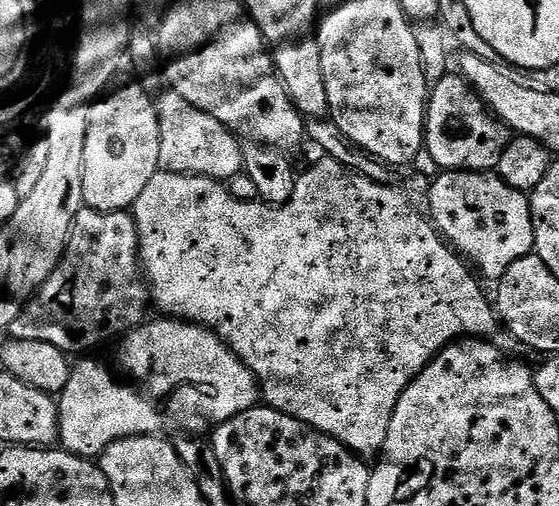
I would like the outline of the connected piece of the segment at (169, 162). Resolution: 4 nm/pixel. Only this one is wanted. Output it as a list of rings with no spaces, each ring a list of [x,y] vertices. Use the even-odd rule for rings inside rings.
[[[175,90],[163,91],[156,104],[160,124],[158,165],[170,174],[159,172],[152,176],[152,180],[148,180],[144,192],[140,192],[140,196],[134,201],[132,213],[138,229],[141,257],[148,260],[145,279],[156,310],[158,306],[157,313],[183,322],[193,322],[194,325],[203,326],[217,334],[219,340],[225,342],[230,351],[254,374],[260,387],[261,401],[265,405],[324,432],[330,438],[335,438],[363,460],[377,459],[384,448],[384,440],[388,440],[388,424],[392,424],[392,412],[396,412],[396,404],[408,384],[412,384],[412,380],[416,380],[416,376],[424,372],[427,364],[459,336],[483,337],[482,318],[493,319],[496,314],[491,299],[489,302],[482,291],[483,283],[476,277],[475,271],[451,249],[446,239],[434,229],[434,223],[429,217],[414,207],[413,200],[404,191],[397,190],[394,184],[386,185],[366,179],[327,156],[319,157],[319,162],[307,174],[298,174],[296,192],[292,200],[288,200],[283,206],[268,206],[261,200],[245,202],[242,198],[233,198],[229,188],[218,182],[226,182],[229,178],[243,173],[243,143],[227,126],[220,124],[220,120],[215,120],[213,116],[208,116],[208,112],[200,112],[200,108],[188,104]]]

